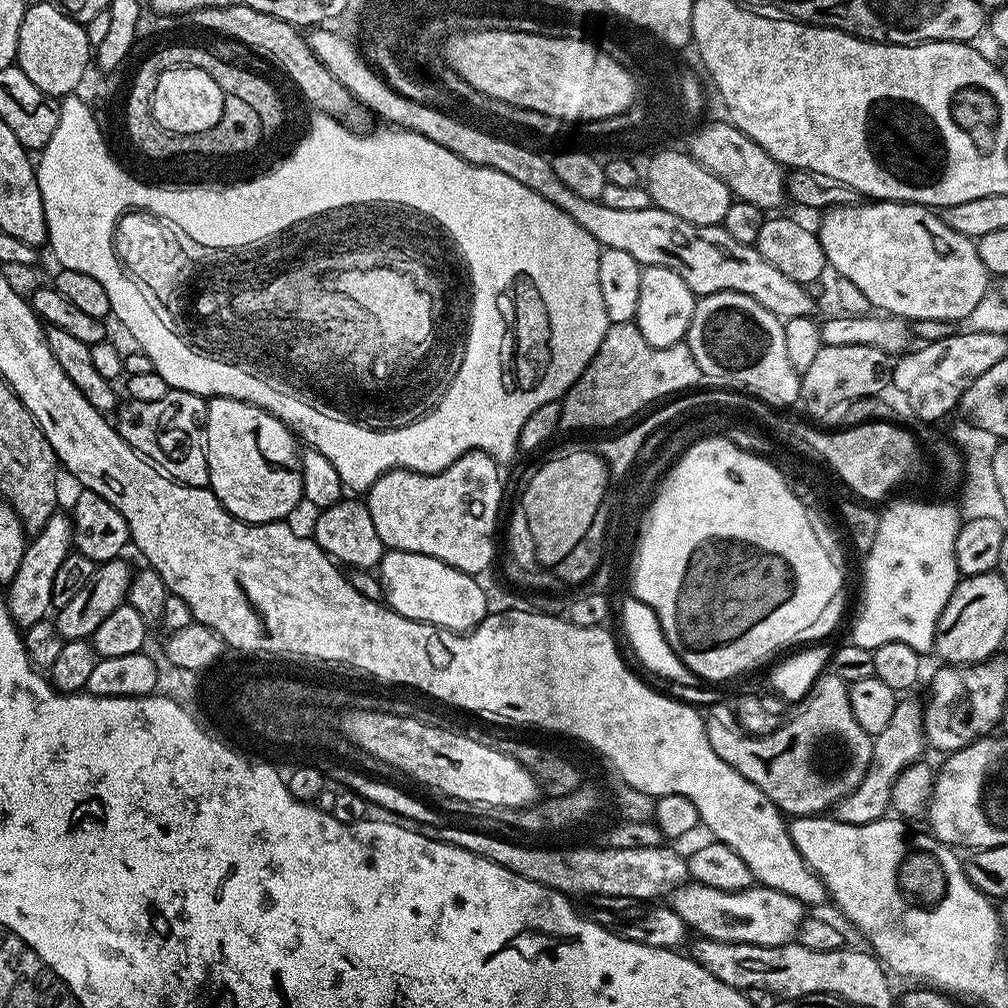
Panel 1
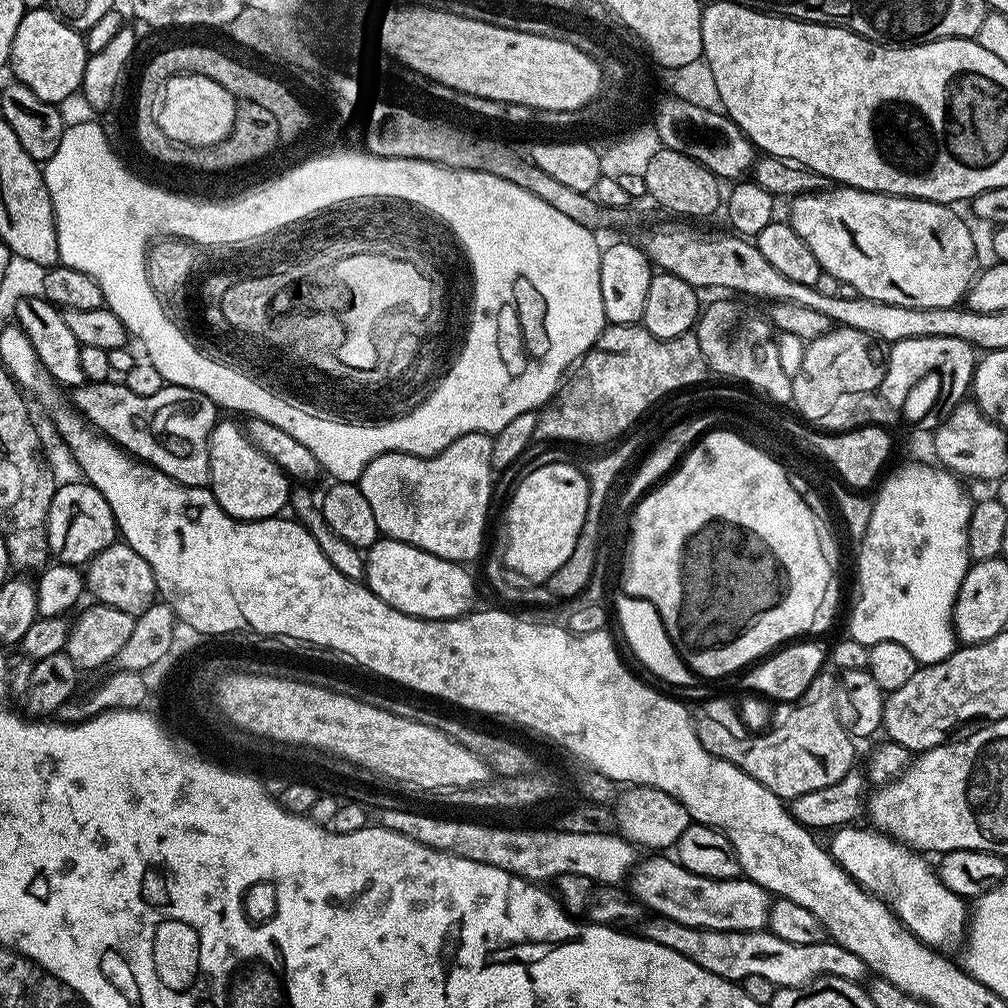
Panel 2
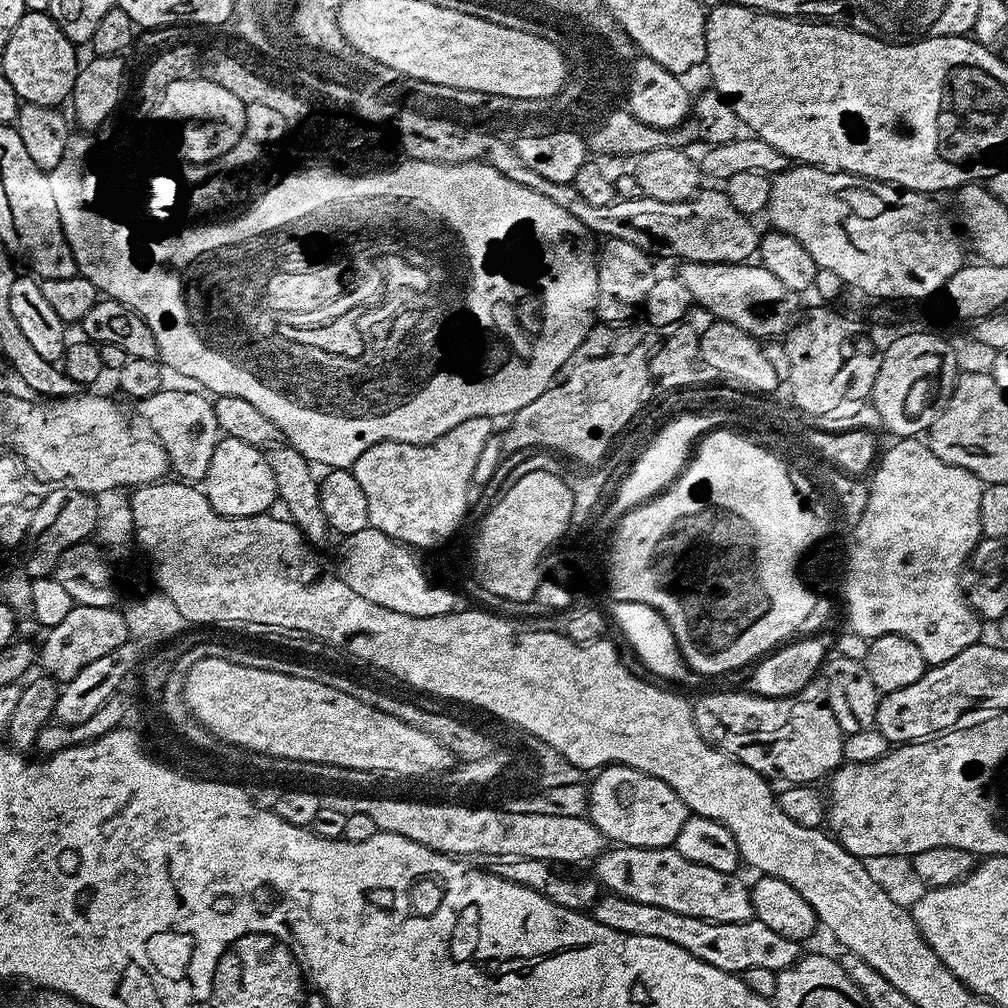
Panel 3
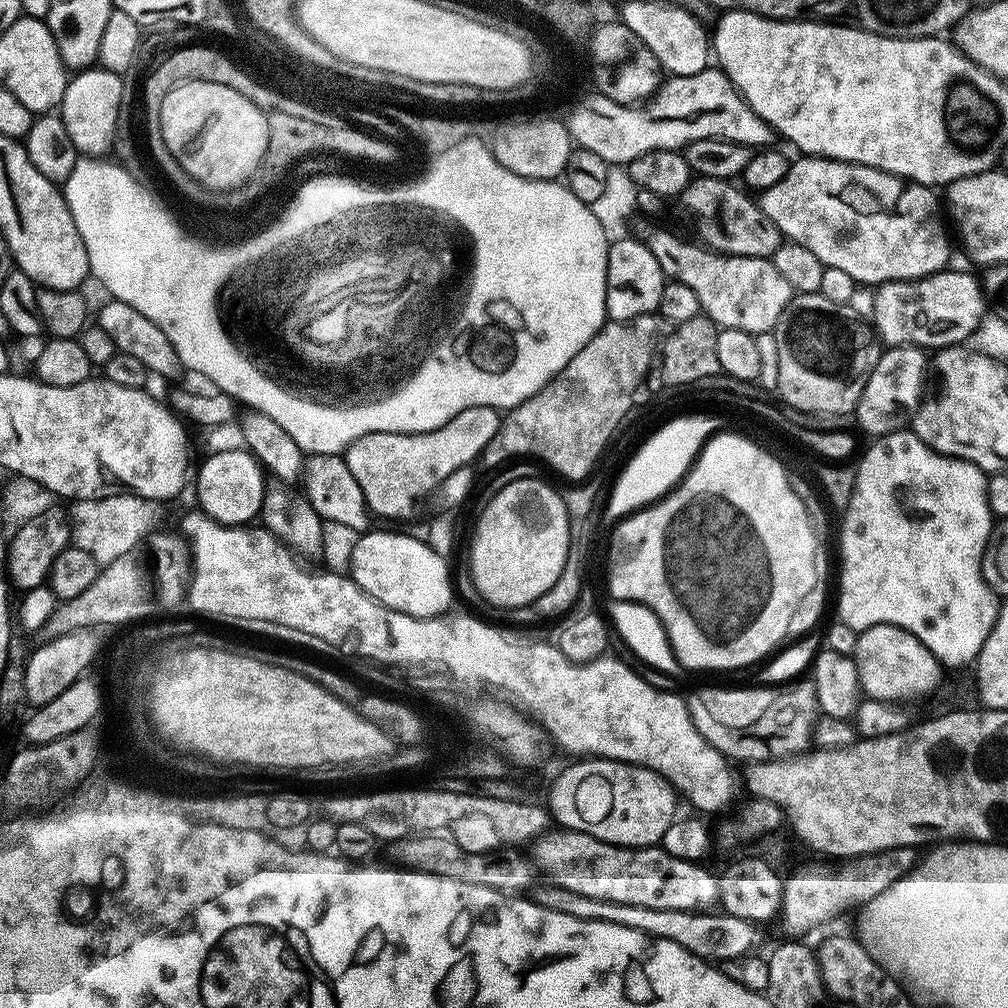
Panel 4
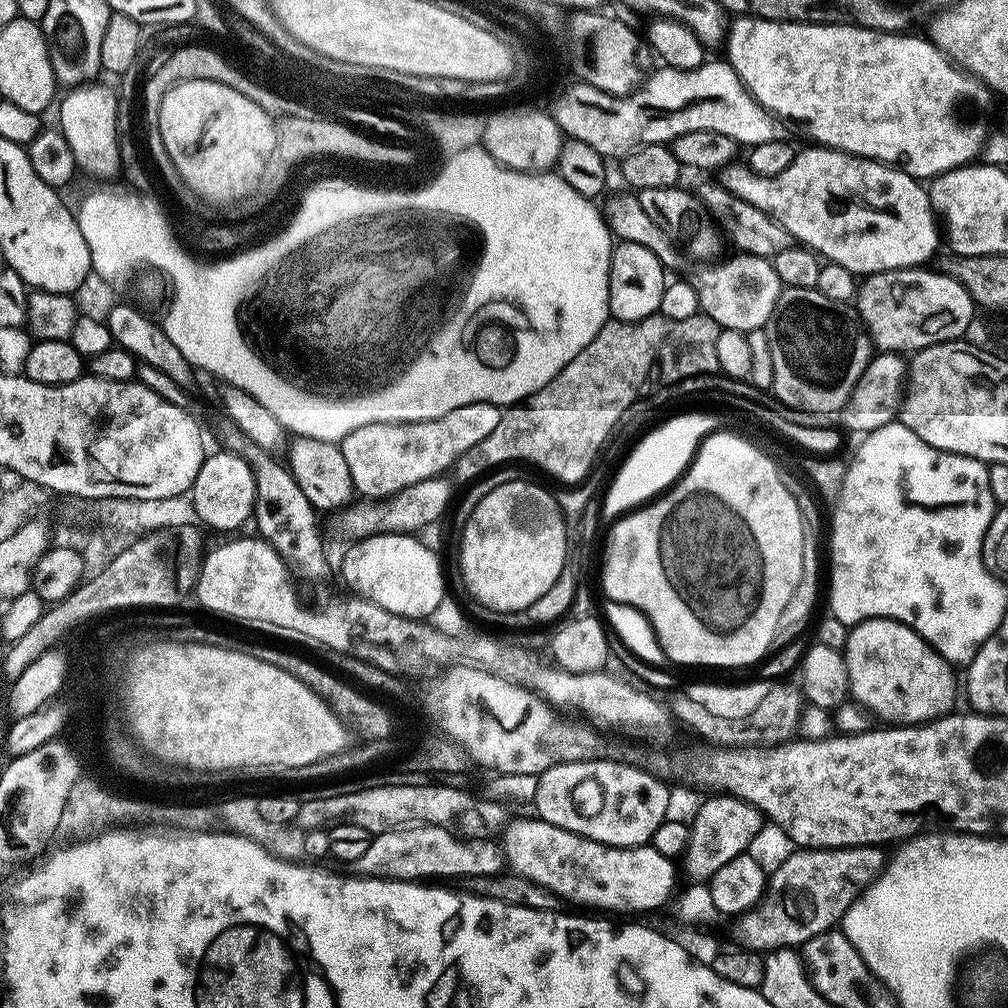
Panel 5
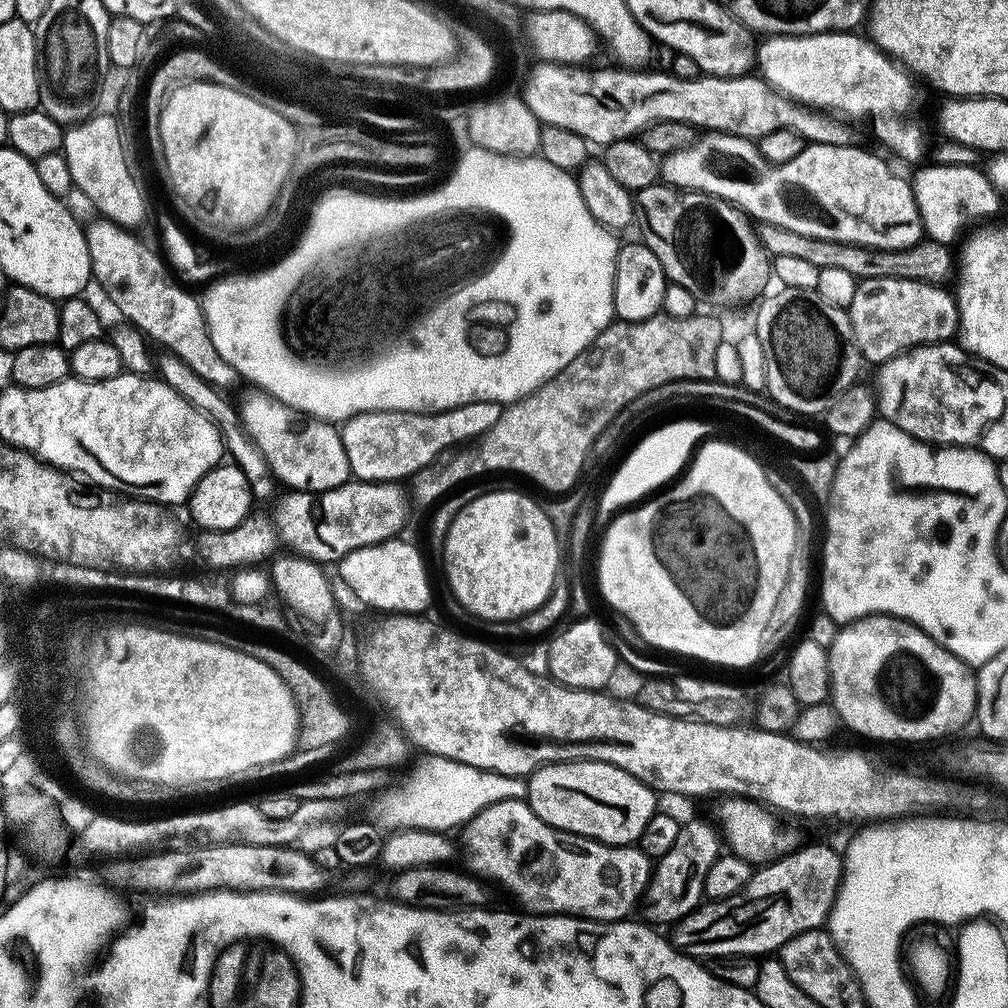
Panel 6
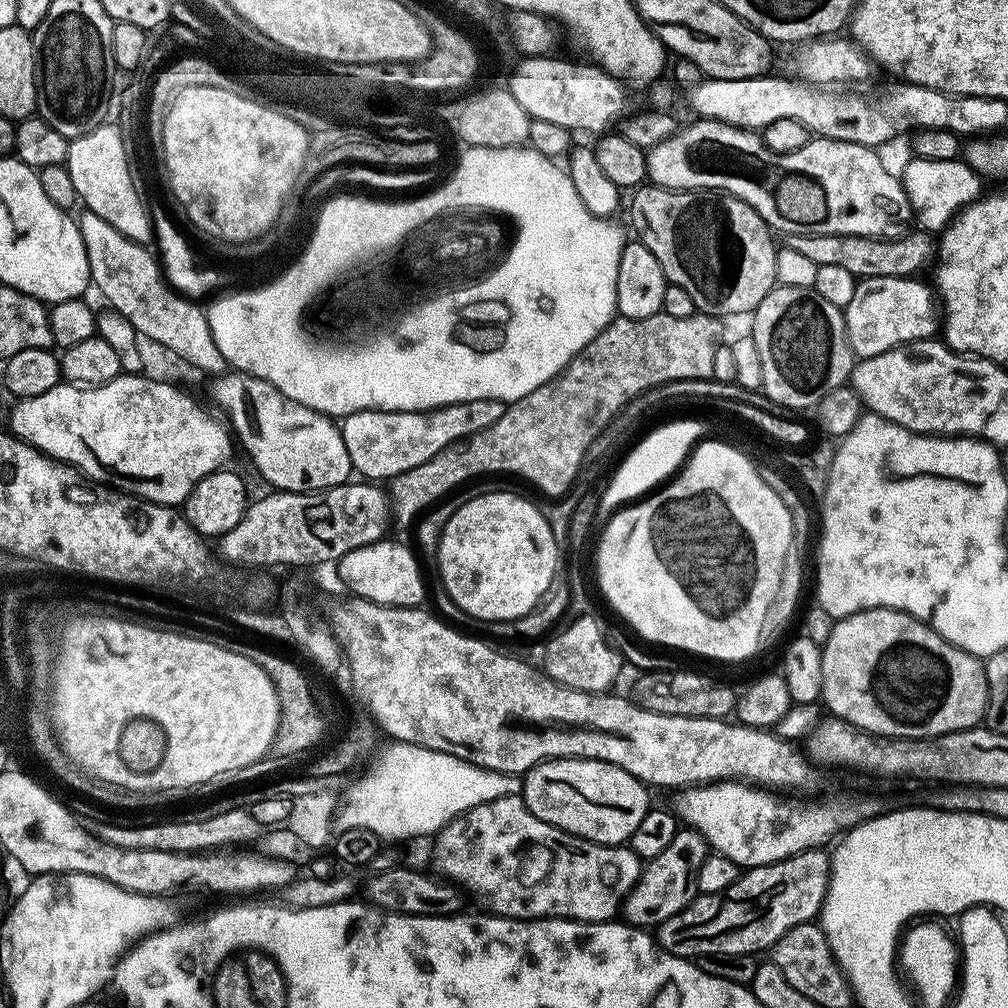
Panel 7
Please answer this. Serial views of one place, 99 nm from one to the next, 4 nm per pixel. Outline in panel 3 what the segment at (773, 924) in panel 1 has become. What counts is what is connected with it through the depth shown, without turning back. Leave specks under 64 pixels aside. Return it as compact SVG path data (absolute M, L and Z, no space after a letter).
M612 846L600 853L594 861L596 876L609 893L625 896L634 902L678 910L714 922L742 922L753 919L752 897L746 884L735 880L735 875L710 870L698 862L690 862L670 848L629 848Z

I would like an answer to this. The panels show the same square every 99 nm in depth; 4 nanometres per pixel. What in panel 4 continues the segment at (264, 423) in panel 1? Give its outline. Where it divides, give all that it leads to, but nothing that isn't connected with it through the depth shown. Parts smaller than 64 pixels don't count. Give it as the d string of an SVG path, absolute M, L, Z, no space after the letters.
M243 447L228 448L225 452L214 453L201 466L200 473L196 476L196 496L200 499L199 511L217 524L244 526L255 521L260 515L266 491L263 475L265 476L265 473L262 471L261 463L252 452Z

